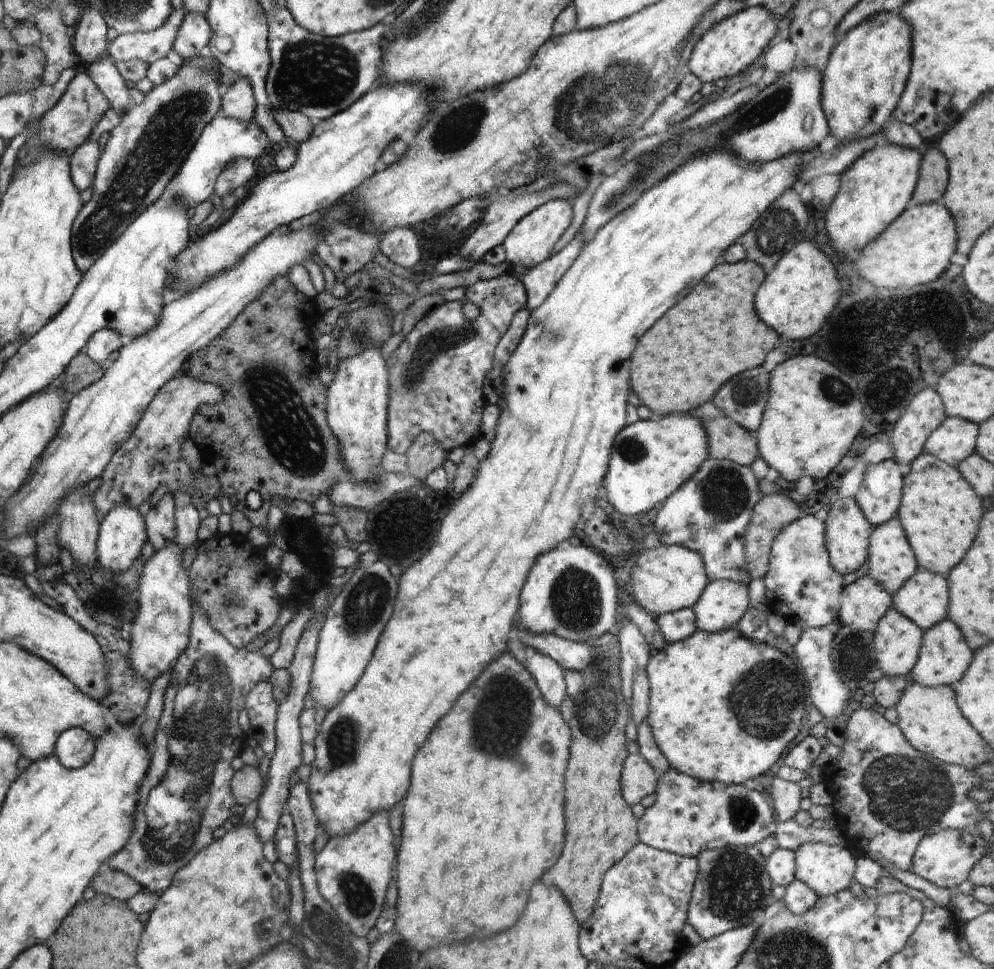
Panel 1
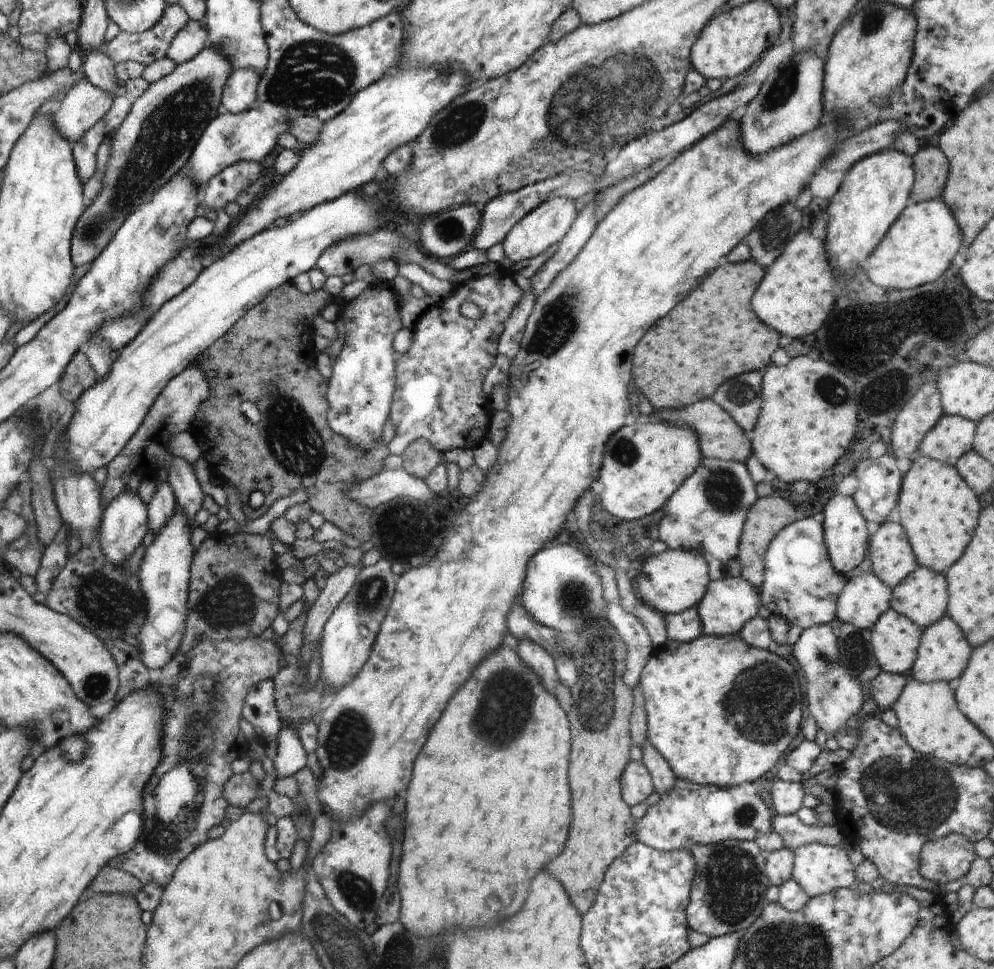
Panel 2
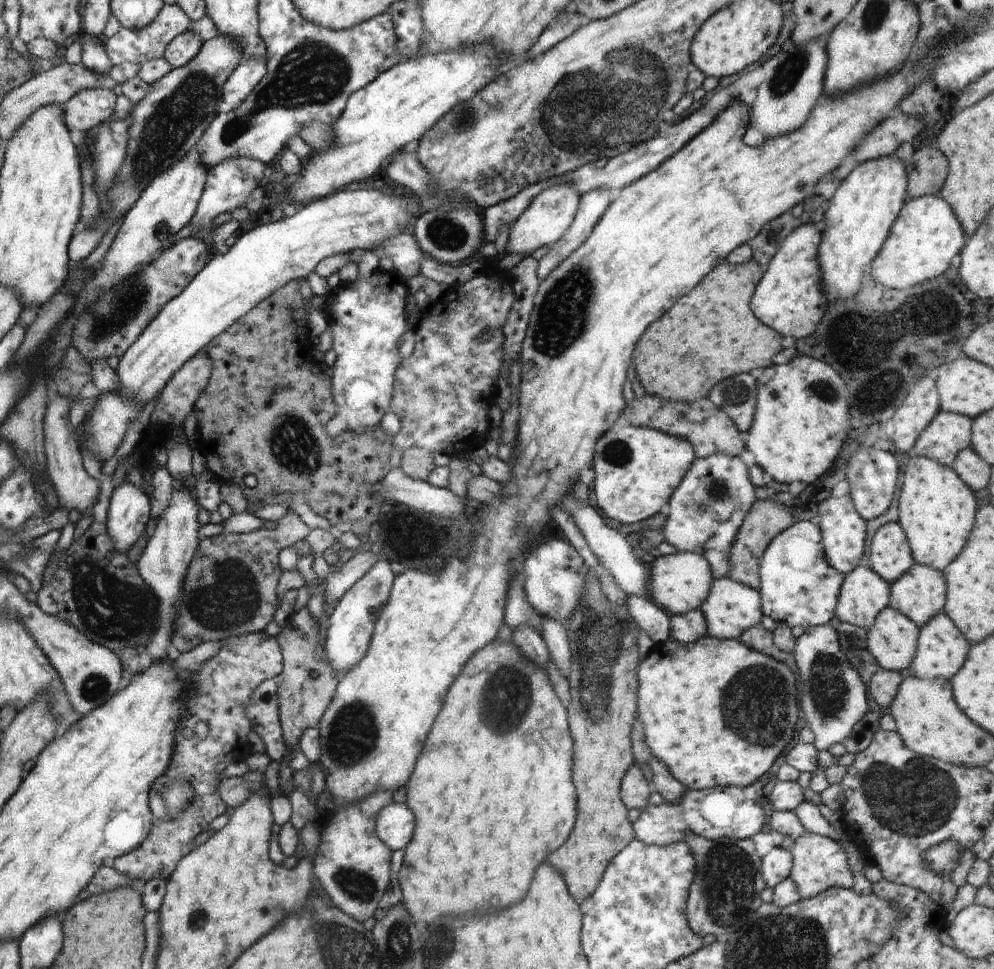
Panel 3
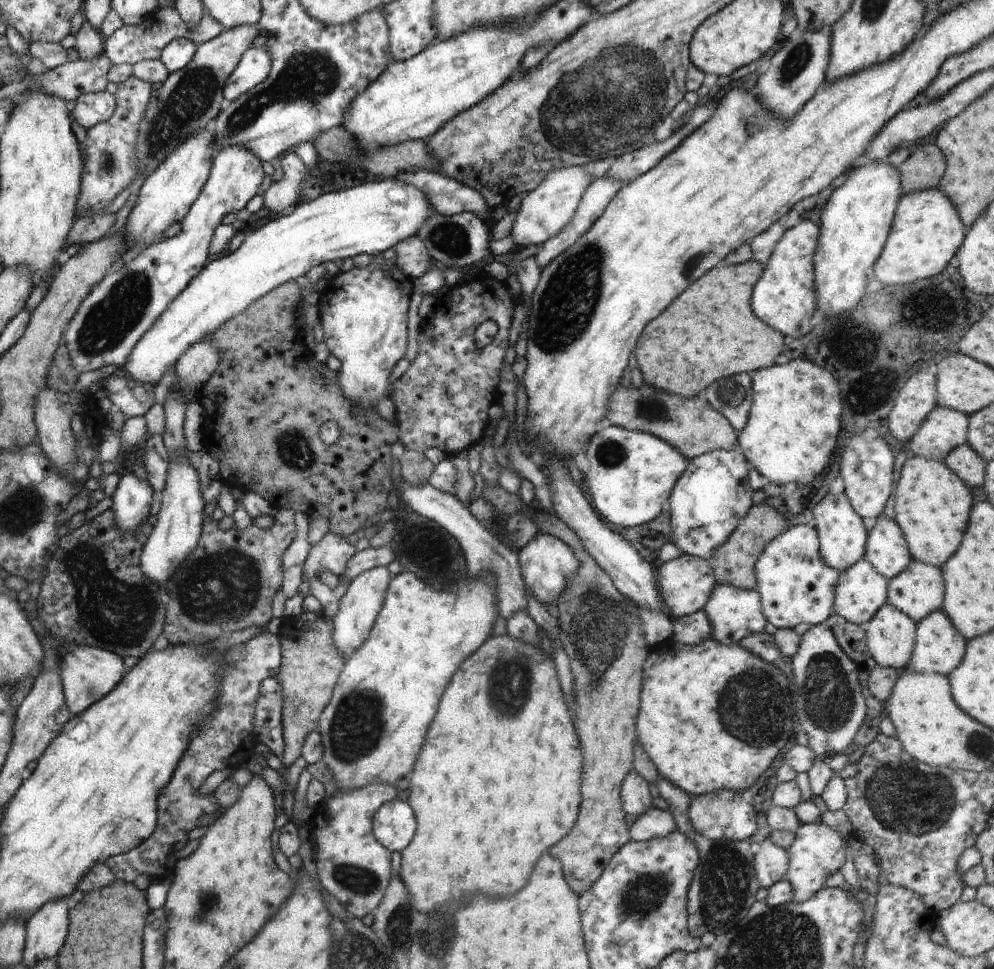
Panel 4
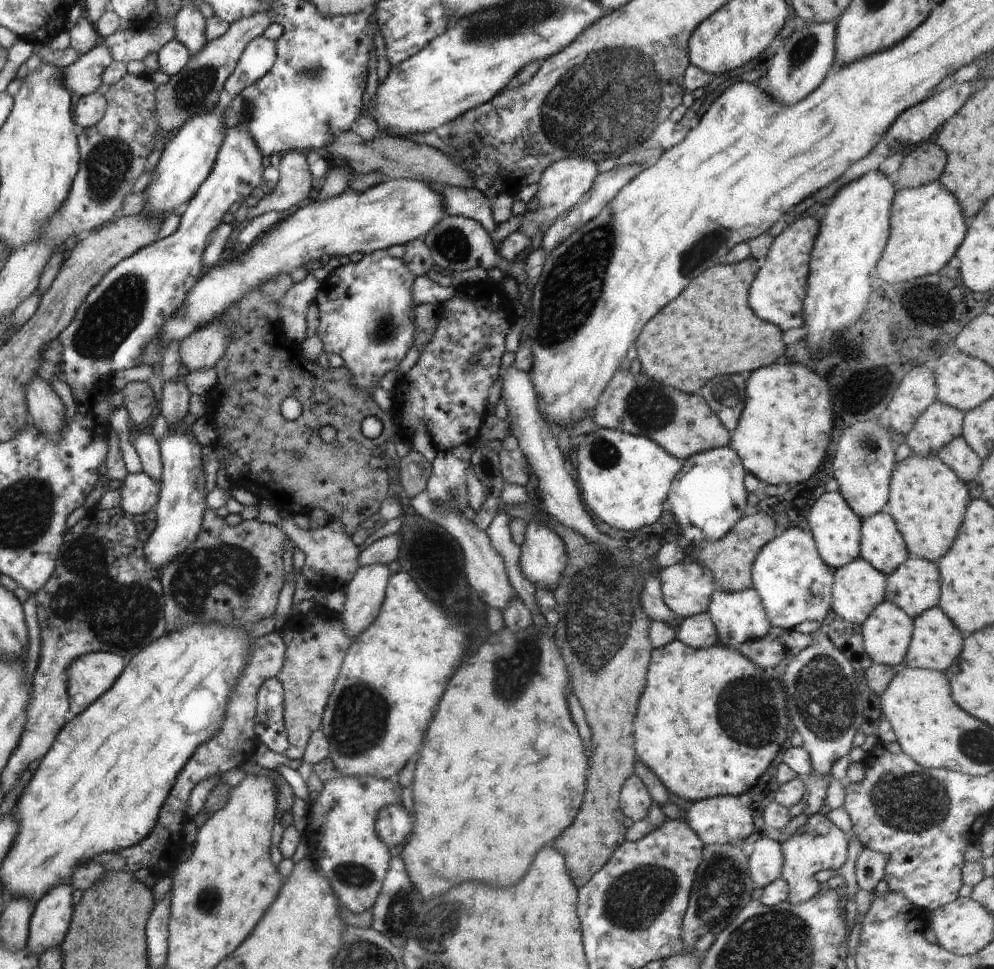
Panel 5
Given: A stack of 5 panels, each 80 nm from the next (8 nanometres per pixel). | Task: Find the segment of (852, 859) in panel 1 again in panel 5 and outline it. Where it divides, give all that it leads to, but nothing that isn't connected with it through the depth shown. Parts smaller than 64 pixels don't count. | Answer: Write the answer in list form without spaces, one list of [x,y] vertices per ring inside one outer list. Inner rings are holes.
[[[816,813],[808,816],[806,824],[790,840],[781,843],[784,864],[780,878],[787,882],[789,888],[787,900],[792,904],[800,904],[816,896],[820,891],[816,874],[820,870],[838,869],[846,862],[848,841],[848,834],[838,829],[826,815]]]

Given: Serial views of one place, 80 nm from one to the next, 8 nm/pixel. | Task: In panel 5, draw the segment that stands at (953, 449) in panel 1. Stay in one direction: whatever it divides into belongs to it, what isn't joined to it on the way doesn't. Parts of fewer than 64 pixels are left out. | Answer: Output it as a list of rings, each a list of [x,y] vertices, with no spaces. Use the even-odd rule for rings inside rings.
[[[936,400],[920,414],[912,430],[902,439],[914,455],[936,458],[951,440],[963,436],[964,417],[964,411]]]

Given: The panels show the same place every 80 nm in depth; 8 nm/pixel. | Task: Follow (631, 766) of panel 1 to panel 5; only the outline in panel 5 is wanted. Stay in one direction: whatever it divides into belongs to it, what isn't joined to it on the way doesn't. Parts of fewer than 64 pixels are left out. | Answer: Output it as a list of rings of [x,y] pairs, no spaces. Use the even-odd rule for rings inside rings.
[[[632,773],[624,783],[619,794],[619,805],[623,815],[634,821],[648,818],[652,798],[646,785],[636,773]]]

